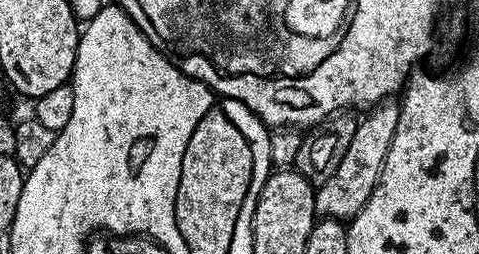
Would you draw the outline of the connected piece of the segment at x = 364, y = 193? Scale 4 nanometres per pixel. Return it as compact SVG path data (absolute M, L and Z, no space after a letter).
M386 99L381 104L372 106L358 120L355 135L351 138L347 155L343 155L339 168L331 174L327 183L316 186L313 198L318 218L348 223L355 215L359 215L359 211L363 211L367 199L371 199L371 191L375 191L379 183L381 168L391 147L391 139L395 139L395 127L399 127L400 110L401 106L396 100Z

